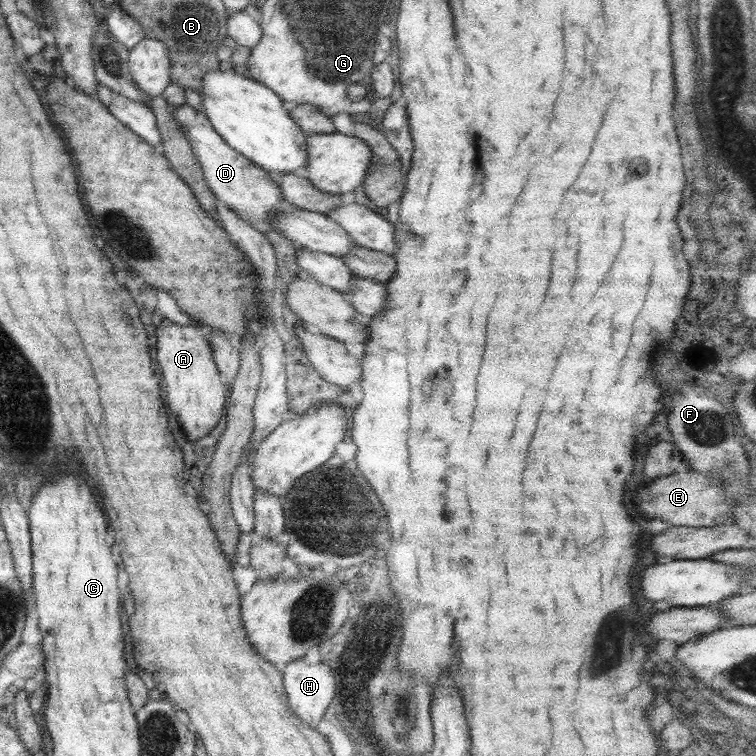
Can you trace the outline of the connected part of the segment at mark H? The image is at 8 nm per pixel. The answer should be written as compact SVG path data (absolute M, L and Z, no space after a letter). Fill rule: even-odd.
M301 657L285 664L281 676L283 691L290 710L302 724L315 730L319 719L324 716L327 706L335 696L335 678L331 678L331 667L321 661L310 664Z

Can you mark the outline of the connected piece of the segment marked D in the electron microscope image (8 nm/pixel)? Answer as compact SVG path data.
M182 104L171 107L171 117L175 119L189 141L205 184L216 200L241 218L249 227L257 231L262 229L271 231L272 219L278 212L279 202L282 200L277 180L265 170L253 166L247 158L243 158L239 152L227 146L227 143L211 128L210 122L202 111Z

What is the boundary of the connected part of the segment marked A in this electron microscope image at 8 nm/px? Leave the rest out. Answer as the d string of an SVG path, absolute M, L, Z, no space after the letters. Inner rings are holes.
M162 318L155 330L155 360L162 374L160 384L166 390L164 405L175 416L185 438L195 444L200 438L207 437L223 414L228 385L237 372L240 353L219 330L211 329L209 342L203 339L198 325L193 323L179 326Z

